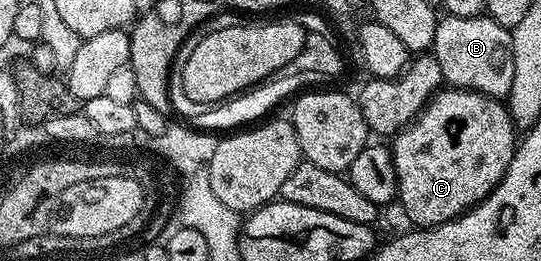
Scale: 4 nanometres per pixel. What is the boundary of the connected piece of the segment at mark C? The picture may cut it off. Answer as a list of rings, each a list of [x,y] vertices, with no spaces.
[[[462,87],[438,90],[425,104],[424,111],[408,127],[398,131],[391,143],[397,199],[406,217],[413,222],[410,224],[417,229],[437,227],[440,223],[450,223],[475,204],[482,203],[507,173],[507,165],[511,165],[518,142],[513,117],[502,100],[492,99],[478,91],[465,91]]]

